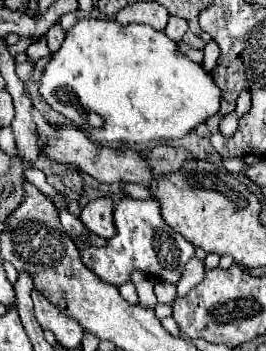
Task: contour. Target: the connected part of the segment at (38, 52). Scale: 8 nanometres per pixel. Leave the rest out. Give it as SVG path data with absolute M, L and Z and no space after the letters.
M41 36L37 42L33 42L29 48L27 48L27 56L29 56L29 62L33 64L37 58L43 58L43 56L49 56L49 48L47 48L47 40L45 36Z

